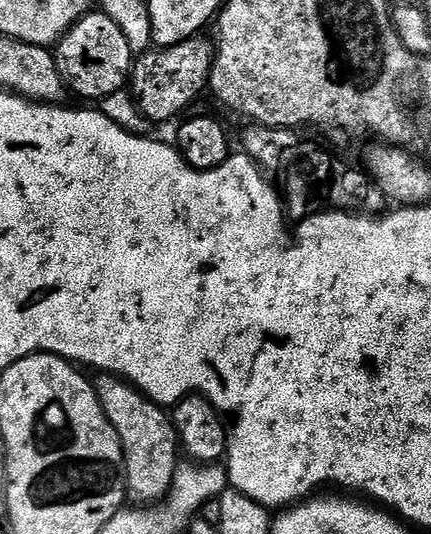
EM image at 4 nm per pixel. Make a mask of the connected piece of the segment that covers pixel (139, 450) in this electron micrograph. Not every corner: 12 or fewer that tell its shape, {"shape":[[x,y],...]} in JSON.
{"shape":[[95,385],[137,505],[163,501],[178,467],[173,417],[135,386]]}

